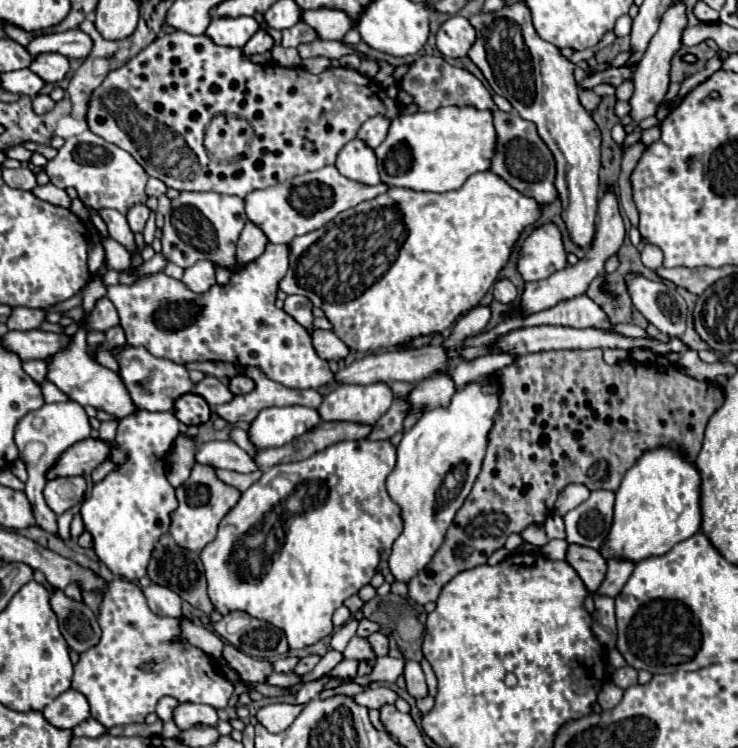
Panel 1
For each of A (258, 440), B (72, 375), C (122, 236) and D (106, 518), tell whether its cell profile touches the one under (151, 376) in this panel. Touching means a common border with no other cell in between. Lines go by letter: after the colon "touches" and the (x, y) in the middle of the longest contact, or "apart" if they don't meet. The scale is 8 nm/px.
A: apart
B: touches (127, 390)
C: apart
D: touches (154, 412)

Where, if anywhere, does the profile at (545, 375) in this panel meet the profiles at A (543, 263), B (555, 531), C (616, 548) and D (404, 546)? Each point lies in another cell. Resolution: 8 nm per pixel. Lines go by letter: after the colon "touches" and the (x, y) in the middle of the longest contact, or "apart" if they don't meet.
A: apart
B: touches (547, 517)
C: touches (654, 448)
D: touches (471, 487)

